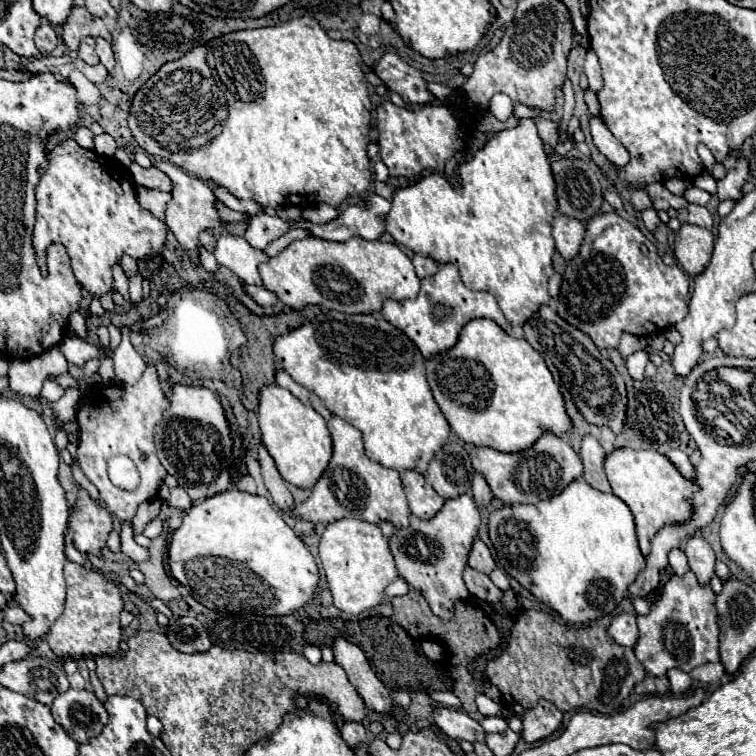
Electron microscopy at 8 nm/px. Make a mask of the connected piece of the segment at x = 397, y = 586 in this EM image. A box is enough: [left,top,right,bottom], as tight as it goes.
[384,577,408,601]

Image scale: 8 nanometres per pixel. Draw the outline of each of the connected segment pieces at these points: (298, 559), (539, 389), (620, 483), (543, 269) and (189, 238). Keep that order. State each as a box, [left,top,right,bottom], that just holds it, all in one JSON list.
[[168,489,320,615],[426,319,572,453],[606,449,700,557],[384,119,558,327],[154,161,220,269]]

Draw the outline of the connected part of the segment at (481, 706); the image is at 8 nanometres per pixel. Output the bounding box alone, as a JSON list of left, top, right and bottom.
[476,695,502,717]

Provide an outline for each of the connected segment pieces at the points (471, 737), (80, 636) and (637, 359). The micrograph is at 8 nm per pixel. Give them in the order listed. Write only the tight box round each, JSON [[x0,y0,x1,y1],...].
[[434,707,486,743],[46,563,124,657],[626,349,650,381]]

